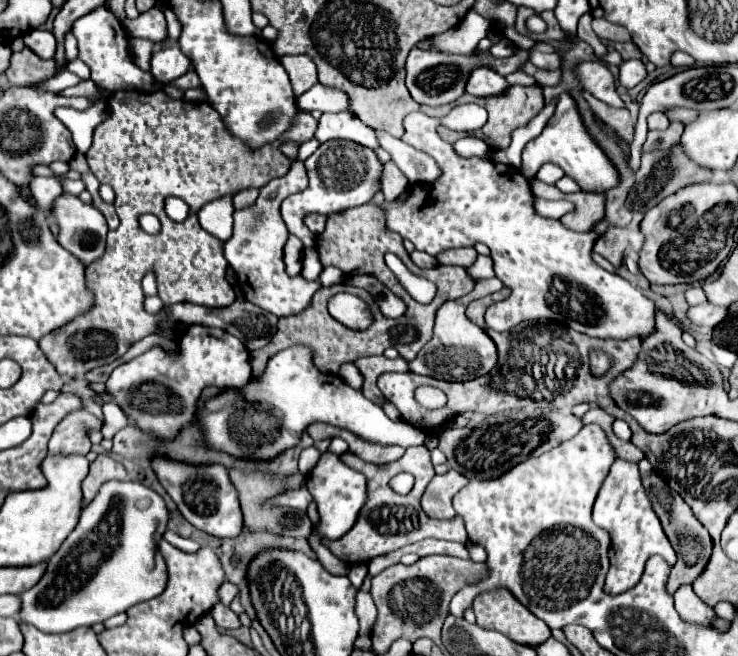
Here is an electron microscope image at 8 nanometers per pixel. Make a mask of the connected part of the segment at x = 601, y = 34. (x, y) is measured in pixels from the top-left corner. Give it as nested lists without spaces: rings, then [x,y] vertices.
[[[594,18],[592,20],[592,30],[598,34],[598,38],[610,40],[610,42],[630,42],[630,34],[626,28],[612,24],[604,18]]]

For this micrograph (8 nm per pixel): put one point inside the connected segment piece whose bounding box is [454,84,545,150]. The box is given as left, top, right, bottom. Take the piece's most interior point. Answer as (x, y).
(506, 113)

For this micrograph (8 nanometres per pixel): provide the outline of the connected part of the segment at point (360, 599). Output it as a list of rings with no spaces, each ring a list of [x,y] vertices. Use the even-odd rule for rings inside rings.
[[[361,590],[357,592],[354,612],[356,612],[358,620],[360,620],[360,634],[370,634],[372,624],[376,620],[376,606],[374,606],[369,592]]]

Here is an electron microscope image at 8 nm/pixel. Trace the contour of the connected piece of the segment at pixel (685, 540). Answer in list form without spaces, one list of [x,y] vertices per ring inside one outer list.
[[[640,464],[640,474],[642,474],[642,484],[646,488],[646,494],[652,502],[652,508],[658,514],[662,528],[664,528],[670,544],[674,546],[676,554],[678,554],[678,562],[674,564],[670,580],[668,580],[668,592],[674,594],[680,586],[692,584],[704,572],[704,568],[712,556],[712,538],[710,538],[708,530],[698,522],[698,518],[694,516],[690,506],[682,500],[682,496],[676,494],[676,498],[674,498],[666,480],[662,476],[658,476],[650,464]]]

